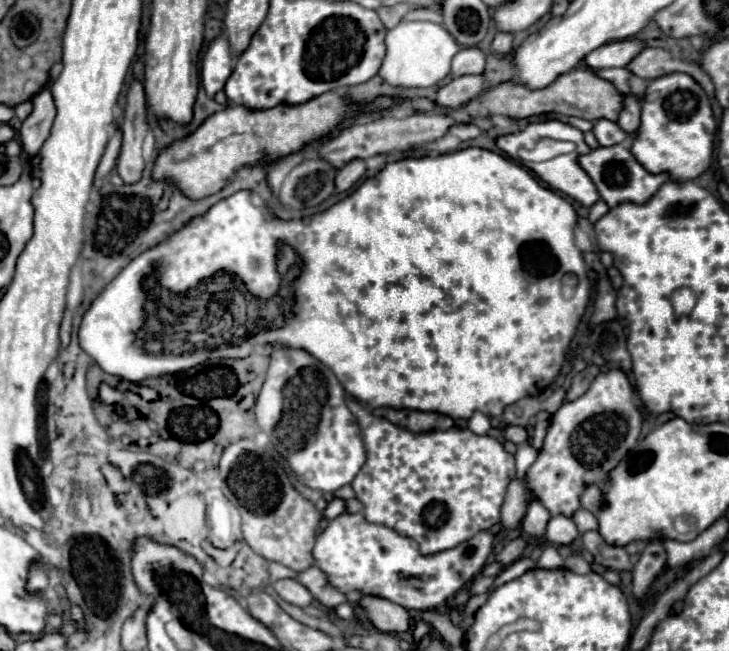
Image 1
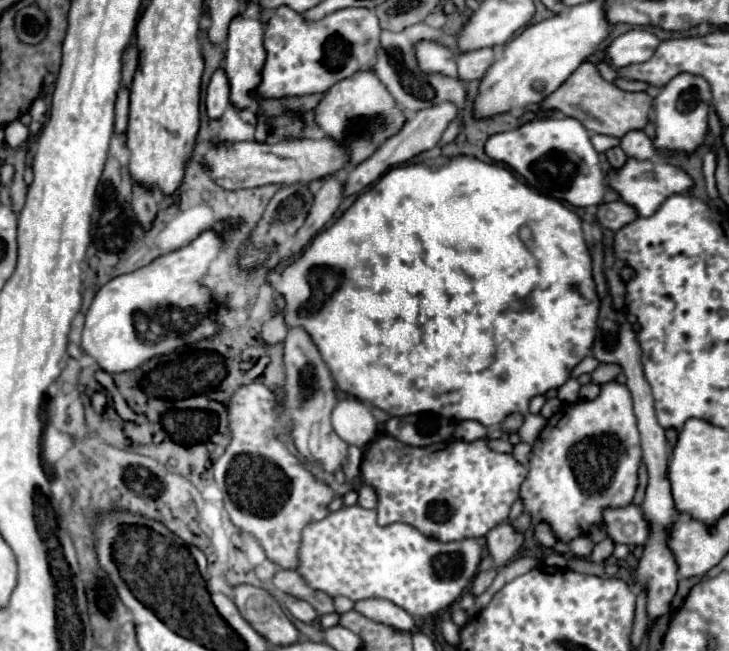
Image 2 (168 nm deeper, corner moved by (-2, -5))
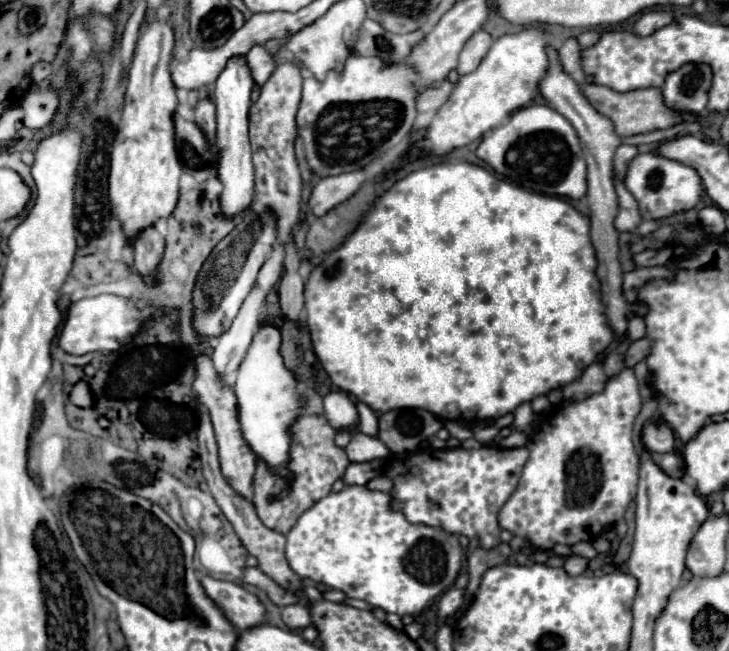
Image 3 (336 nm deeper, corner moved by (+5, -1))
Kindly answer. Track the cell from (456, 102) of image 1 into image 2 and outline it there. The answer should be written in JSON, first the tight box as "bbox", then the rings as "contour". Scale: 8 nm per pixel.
{"bbox":[346,102,458,194],"contour":[[[442,102],[442,104],[436,104],[436,106],[430,106],[430,108],[422,108],[416,112],[414,118],[408,118],[404,128],[394,134],[392,138],[388,138],[370,158],[366,158],[364,162],[360,162],[358,166],[354,166],[348,176],[346,176],[346,194],[354,194],[354,192],[360,192],[362,188],[374,184],[386,170],[390,170],[390,166],[398,166],[398,164],[404,164],[408,160],[412,160],[414,156],[434,148],[440,138],[442,138],[442,132],[448,128],[448,124],[456,118],[458,114],[458,108],[456,104],[452,102]]]}

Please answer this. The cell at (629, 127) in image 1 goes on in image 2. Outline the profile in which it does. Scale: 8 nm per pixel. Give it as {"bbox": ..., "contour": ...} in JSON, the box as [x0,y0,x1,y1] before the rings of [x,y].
{"bbox":[620,130,656,160],"contour":[[[630,130],[620,138],[620,146],[628,156],[634,156],[638,160],[652,158],[656,154],[652,140],[646,136],[644,130]]]}

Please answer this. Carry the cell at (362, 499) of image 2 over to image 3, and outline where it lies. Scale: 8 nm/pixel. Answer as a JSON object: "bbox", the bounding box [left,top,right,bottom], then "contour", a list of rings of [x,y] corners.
{"bbox":[367,474,393,492],"contour":[[[381,474],[381,476],[377,476],[377,478],[373,478],[369,484],[367,484],[371,490],[381,490],[381,492],[391,492],[393,490],[393,480],[389,478],[389,476],[385,476],[385,474]]]}

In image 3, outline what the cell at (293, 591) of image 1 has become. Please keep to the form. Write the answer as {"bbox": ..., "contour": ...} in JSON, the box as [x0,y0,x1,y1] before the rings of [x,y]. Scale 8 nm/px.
{"bbox":[281,604,311,630],"contour":[[[291,604],[291,606],[283,608],[281,618],[291,630],[303,630],[303,628],[307,628],[311,624],[309,610],[303,604]]]}

